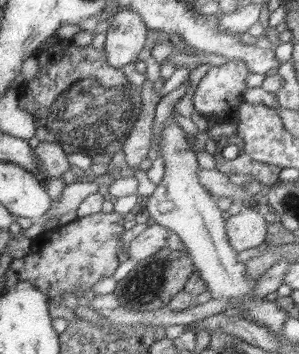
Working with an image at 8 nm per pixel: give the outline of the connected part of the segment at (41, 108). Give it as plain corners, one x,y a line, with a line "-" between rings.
61,39
50,47
44,46
34,54
38,59
38,73
25,86
18,88
19,107
35,116
35,135
41,142
58,143
67,152
85,152
95,157
99,153
112,156
124,144
131,128
141,112
141,86
129,82
120,69
108,64
105,50
97,50
92,44
79,47
72,40

